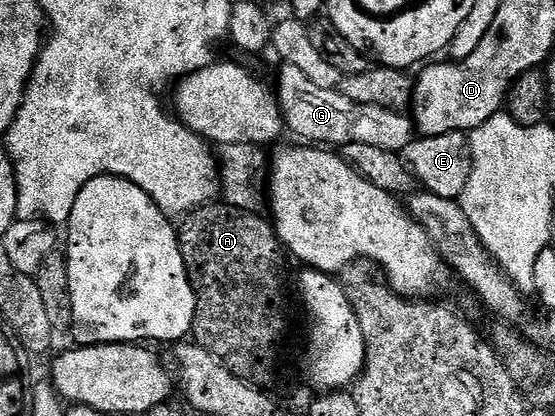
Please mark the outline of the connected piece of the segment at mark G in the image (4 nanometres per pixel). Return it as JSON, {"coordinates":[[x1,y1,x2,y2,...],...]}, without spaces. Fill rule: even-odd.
{"coordinates":[[288,64,278,73,278,105,282,108,282,119,290,129,306,143,317,143,322,147,341,147,348,143,368,143,371,147,384,147,384,151,401,154,410,141,415,140,414,122,406,113,388,111,384,107,372,107,352,103,338,89,316,87,300,67]]}

